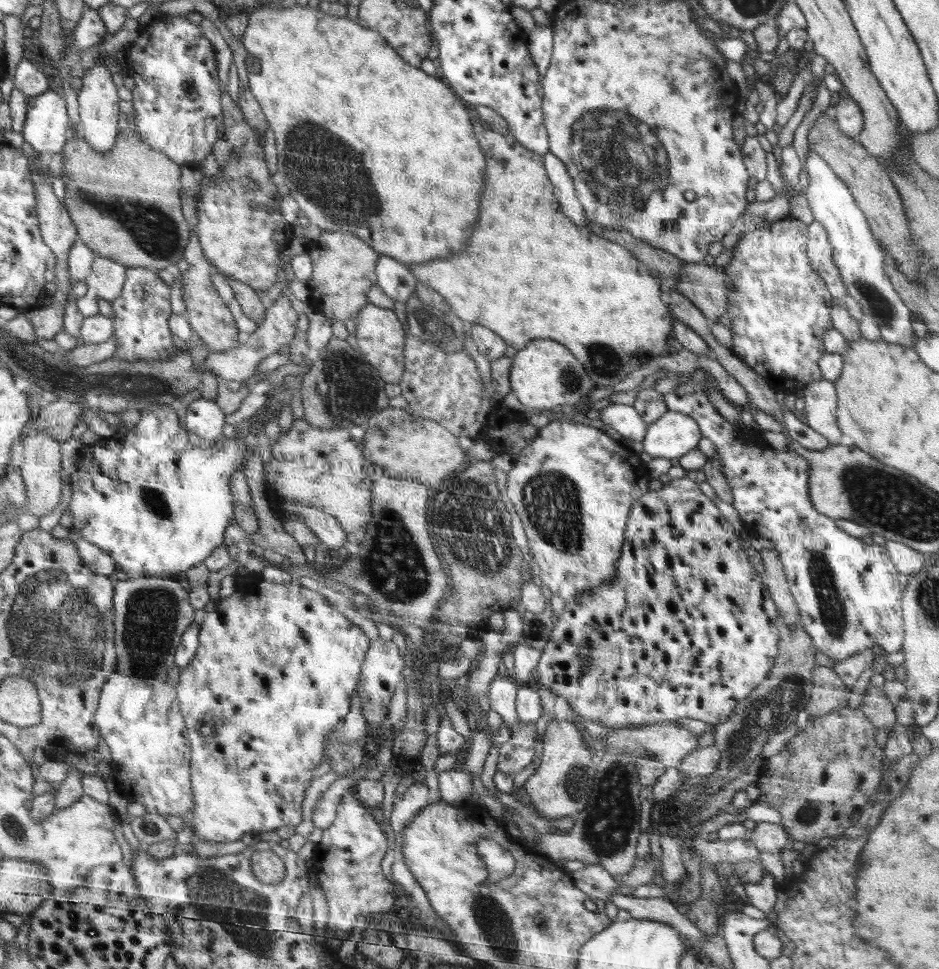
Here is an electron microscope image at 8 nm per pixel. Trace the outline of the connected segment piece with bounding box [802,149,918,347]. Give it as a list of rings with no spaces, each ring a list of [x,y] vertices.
[[[811,149],[804,164],[809,182],[808,186],[802,188],[802,192],[808,199],[814,221],[820,221],[828,233],[828,241],[834,247],[834,263],[838,265],[847,294],[860,304],[863,314],[874,318],[880,328],[882,340],[914,347],[918,336],[912,329],[913,312],[894,290],[884,270],[881,244],[874,238],[848,186],[836,176],[831,166],[828,166],[828,162]]]

